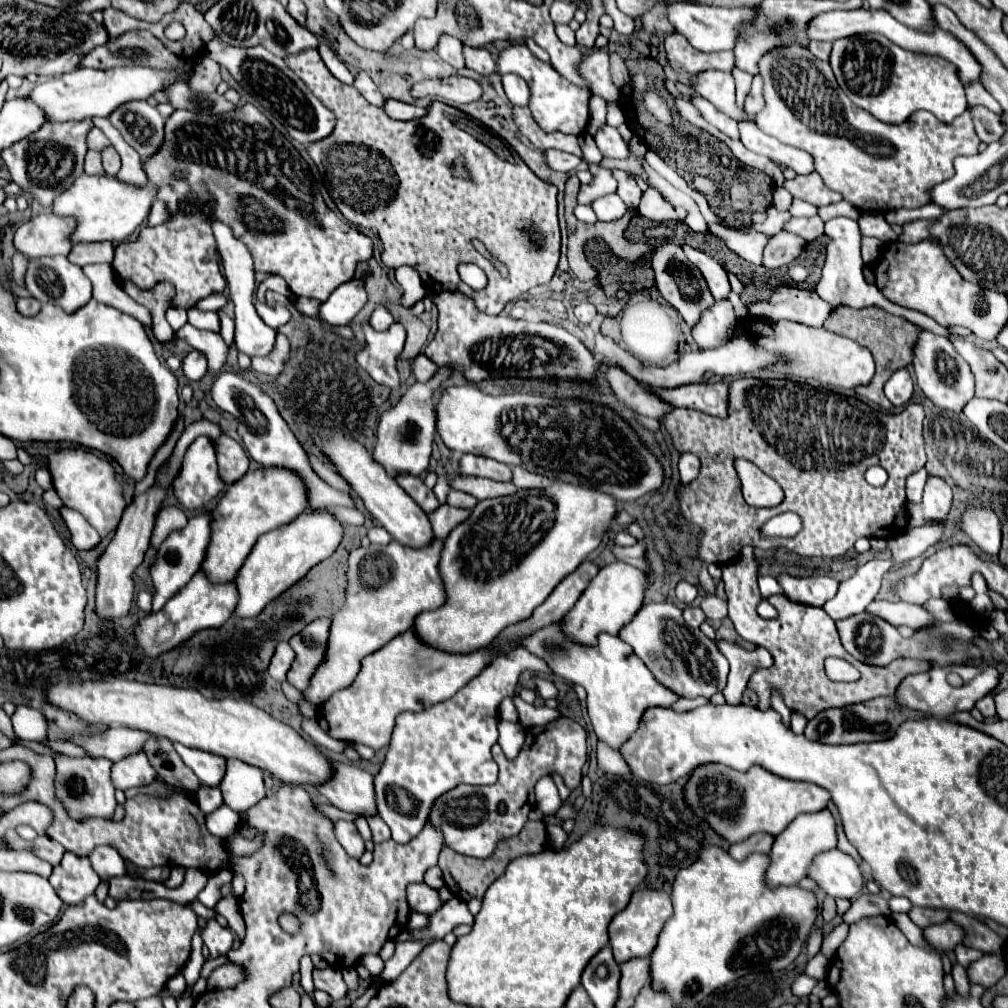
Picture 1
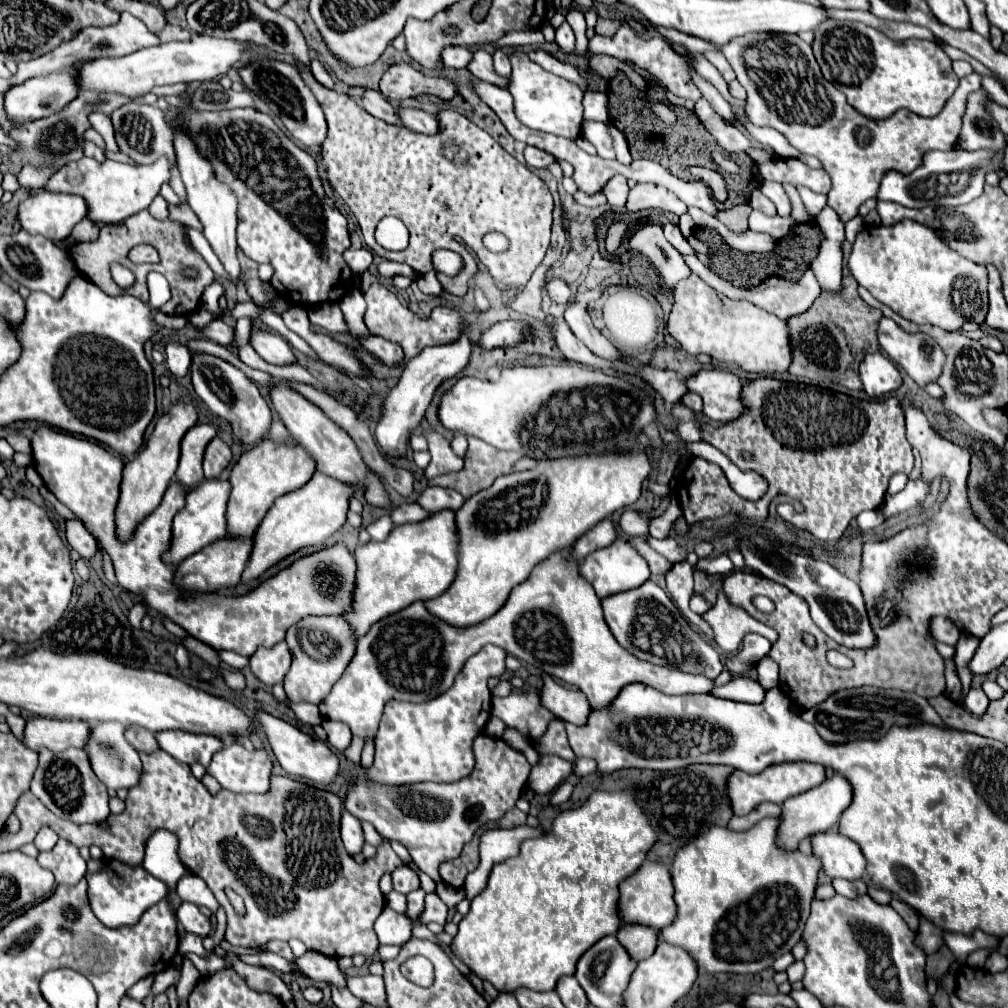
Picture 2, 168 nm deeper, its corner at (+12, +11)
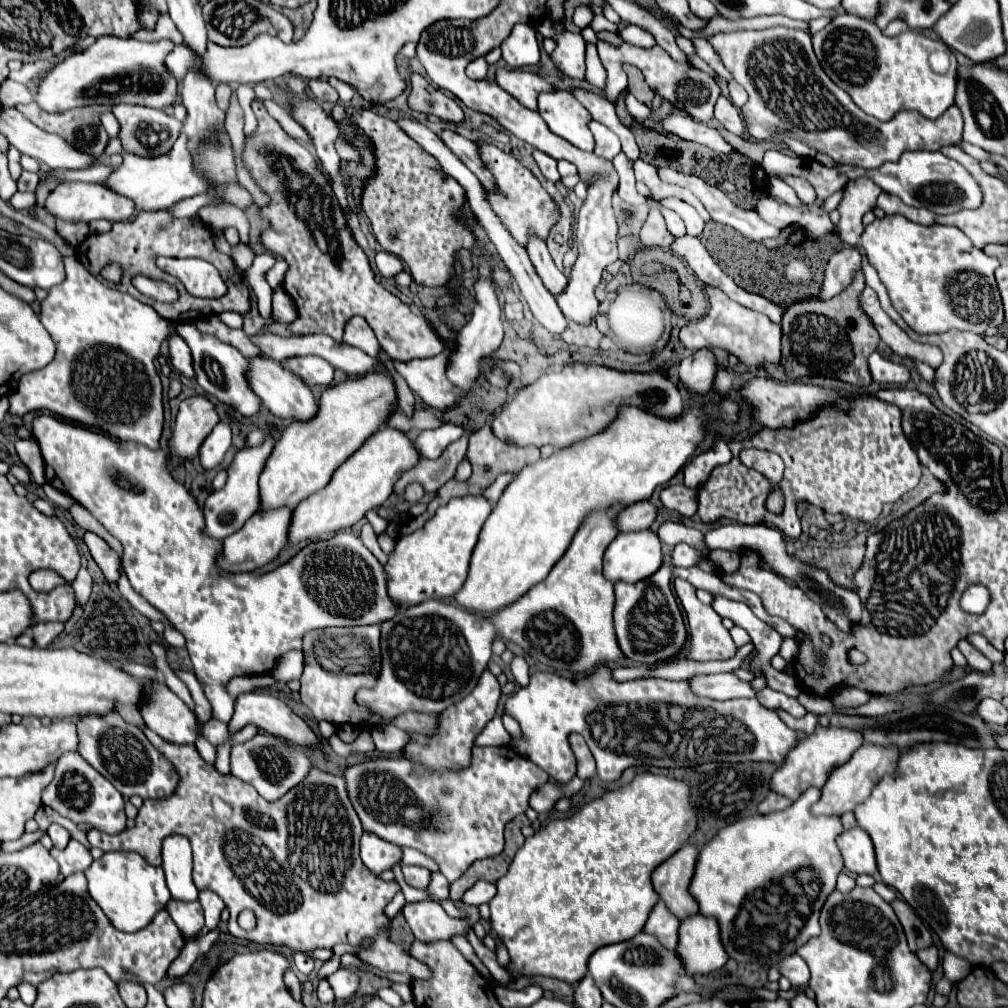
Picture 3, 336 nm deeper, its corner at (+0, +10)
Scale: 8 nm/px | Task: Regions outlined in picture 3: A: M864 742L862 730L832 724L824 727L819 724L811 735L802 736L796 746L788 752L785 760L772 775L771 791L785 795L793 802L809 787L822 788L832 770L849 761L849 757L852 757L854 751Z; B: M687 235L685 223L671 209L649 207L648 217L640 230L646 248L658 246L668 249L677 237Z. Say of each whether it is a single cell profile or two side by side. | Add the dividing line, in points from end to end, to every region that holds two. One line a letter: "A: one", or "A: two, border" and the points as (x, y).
A: one
B: two, border (660, 209), (660, 216), (667, 231), (674, 238)

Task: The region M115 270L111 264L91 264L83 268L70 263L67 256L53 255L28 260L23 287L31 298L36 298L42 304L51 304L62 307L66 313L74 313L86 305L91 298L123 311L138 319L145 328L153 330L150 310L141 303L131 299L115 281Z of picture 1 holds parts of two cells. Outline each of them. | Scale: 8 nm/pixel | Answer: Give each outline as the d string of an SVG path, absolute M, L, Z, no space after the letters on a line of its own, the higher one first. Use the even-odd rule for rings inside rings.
M53 255L28 260L23 287L31 298L36 298L42 304L62 307L66 313L74 313L82 308L92 298L92 285L83 273L83 268L70 263L67 256Z
M91 264L83 267L83 273L92 285L92 298L123 311L138 319L145 328L153 330L150 310L131 299L115 281L115 270L111 264Z

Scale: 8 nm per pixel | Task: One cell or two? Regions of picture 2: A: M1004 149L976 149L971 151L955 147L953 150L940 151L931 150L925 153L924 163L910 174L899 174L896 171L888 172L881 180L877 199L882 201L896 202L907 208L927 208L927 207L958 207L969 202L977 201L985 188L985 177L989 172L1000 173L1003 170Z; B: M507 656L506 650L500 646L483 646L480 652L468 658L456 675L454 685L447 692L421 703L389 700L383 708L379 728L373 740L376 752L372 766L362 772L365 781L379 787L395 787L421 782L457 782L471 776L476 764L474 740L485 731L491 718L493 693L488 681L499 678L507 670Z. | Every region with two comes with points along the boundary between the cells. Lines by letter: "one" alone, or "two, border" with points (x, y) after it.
A: one
B: one

